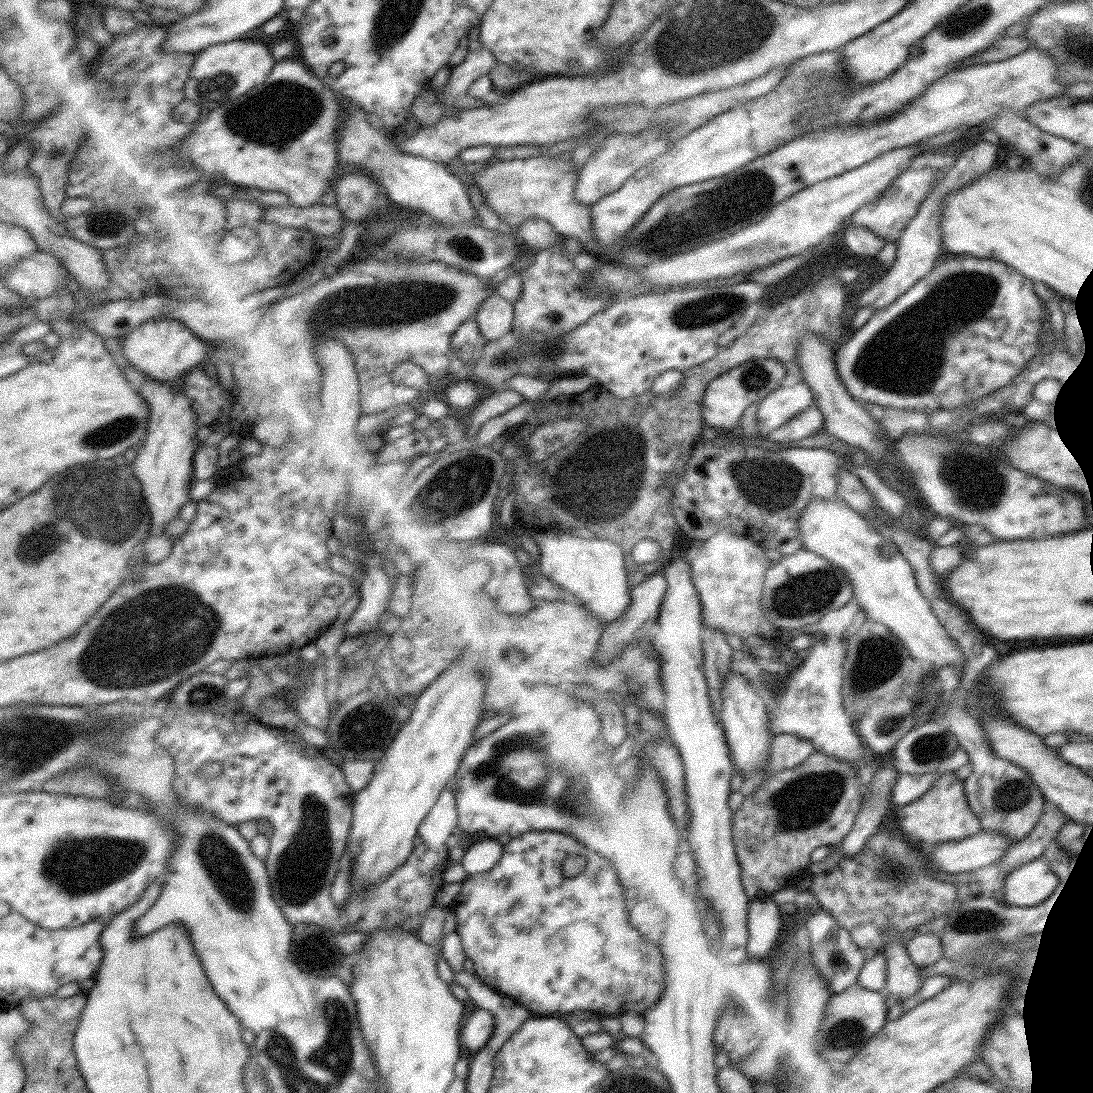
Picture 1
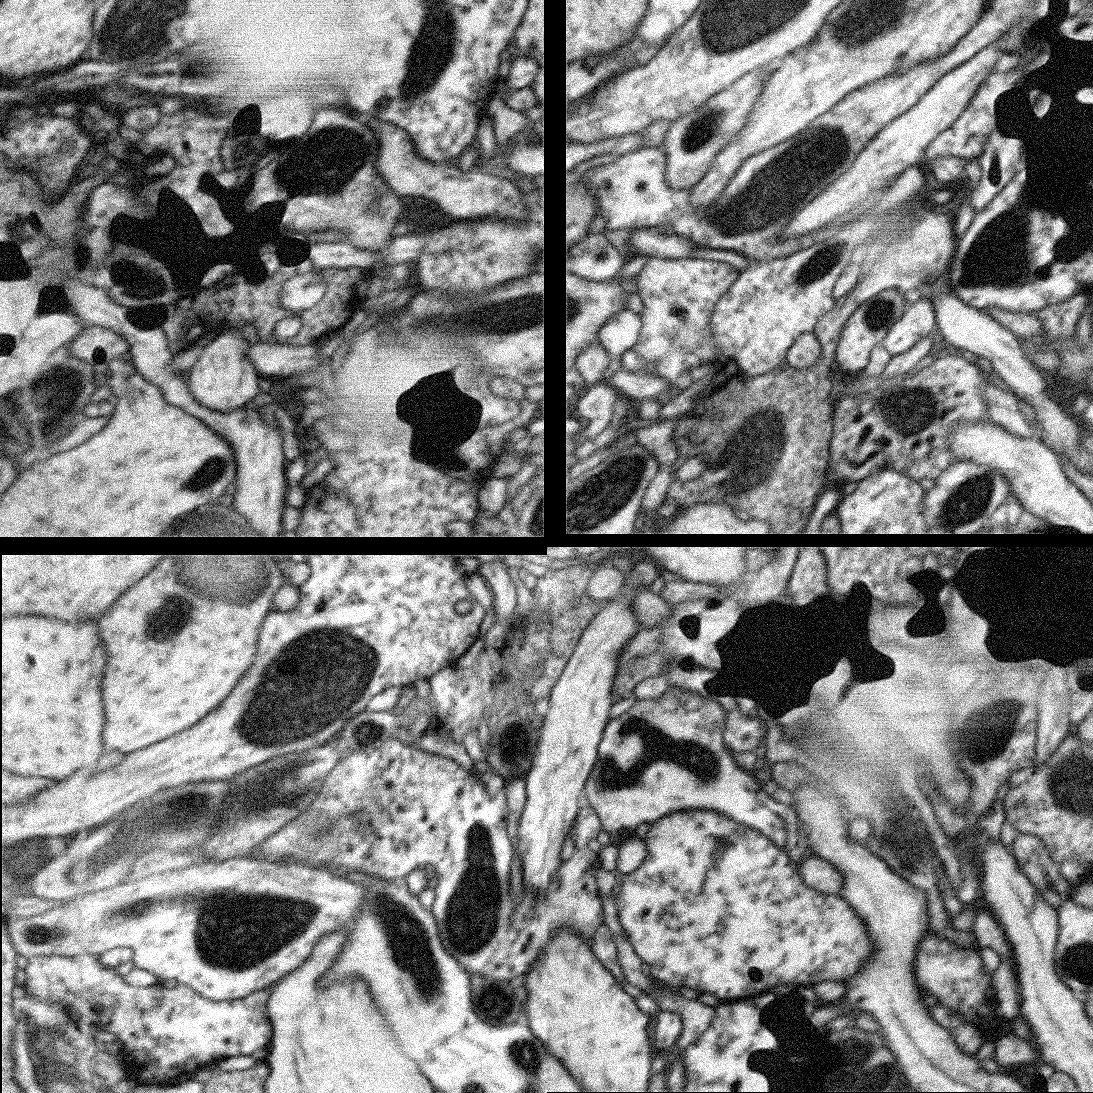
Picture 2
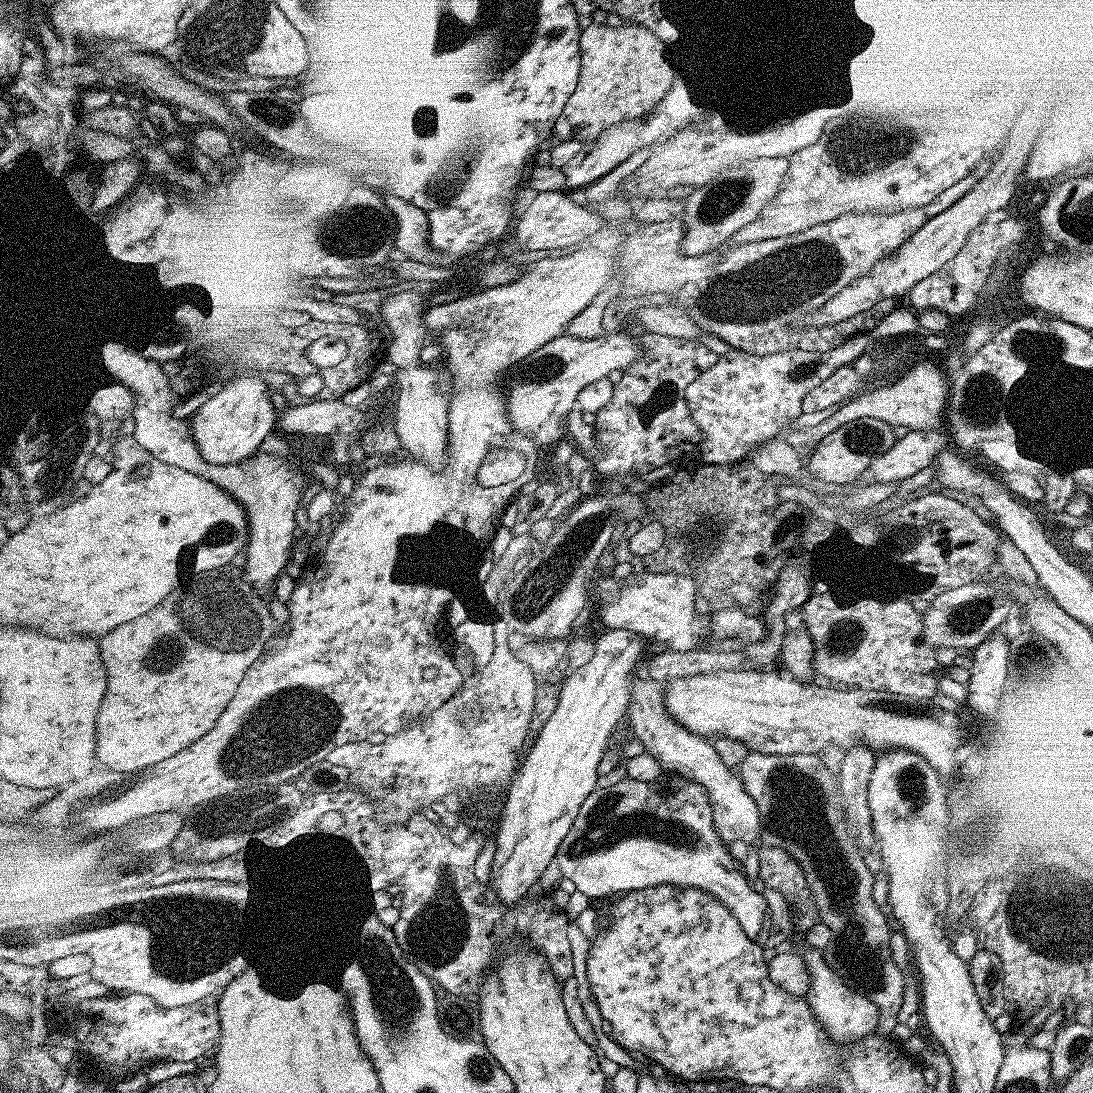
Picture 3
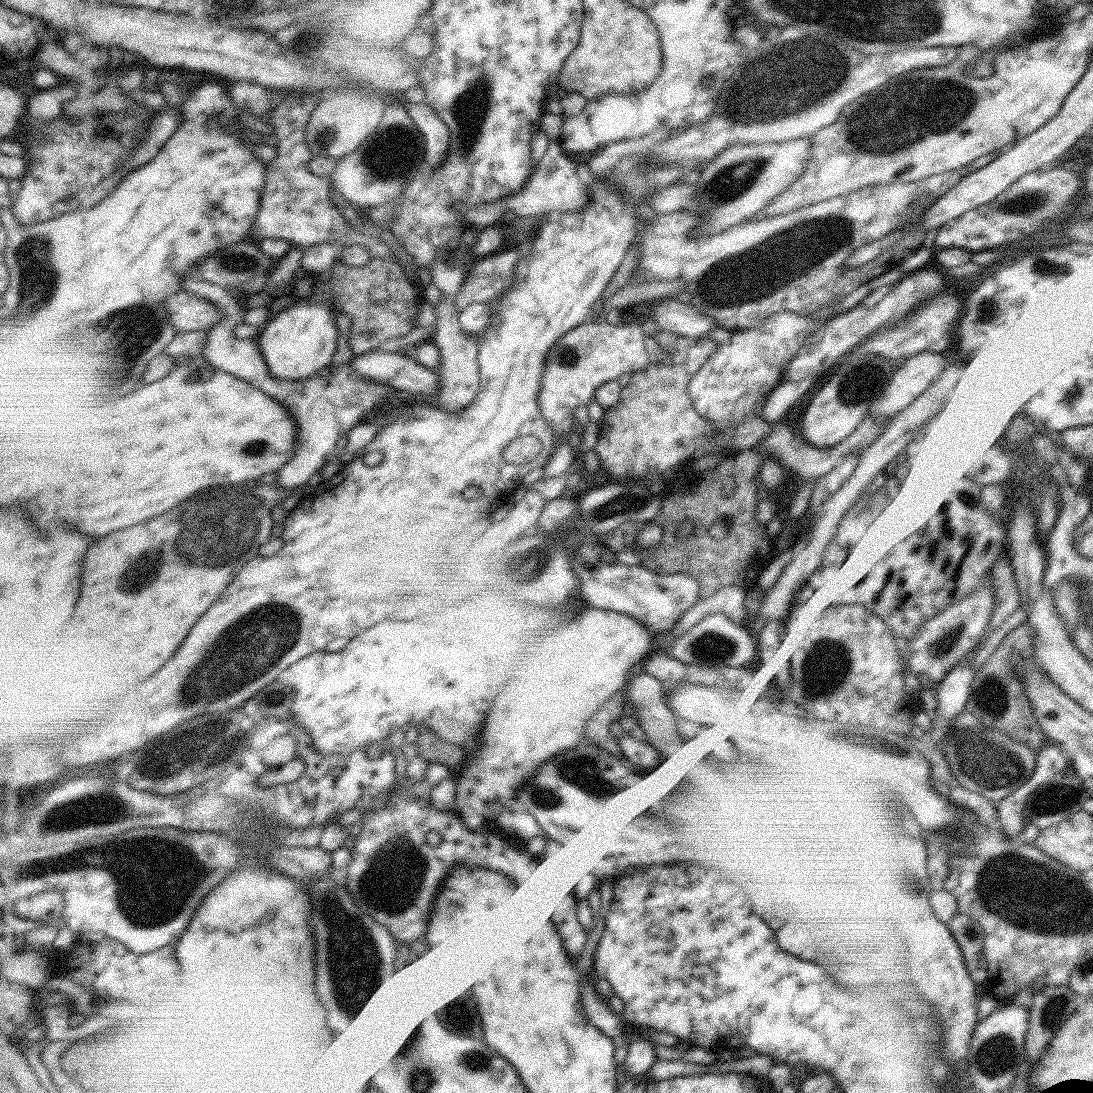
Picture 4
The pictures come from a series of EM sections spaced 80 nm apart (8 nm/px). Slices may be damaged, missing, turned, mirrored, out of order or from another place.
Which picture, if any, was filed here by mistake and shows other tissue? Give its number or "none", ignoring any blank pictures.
none

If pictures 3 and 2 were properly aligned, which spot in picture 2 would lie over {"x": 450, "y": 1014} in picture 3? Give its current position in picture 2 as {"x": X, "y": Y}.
{"x": 487, "y": 1005}

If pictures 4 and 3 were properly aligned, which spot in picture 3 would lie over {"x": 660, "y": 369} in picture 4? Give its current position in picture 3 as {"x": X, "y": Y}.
{"x": 656, "y": 372}

